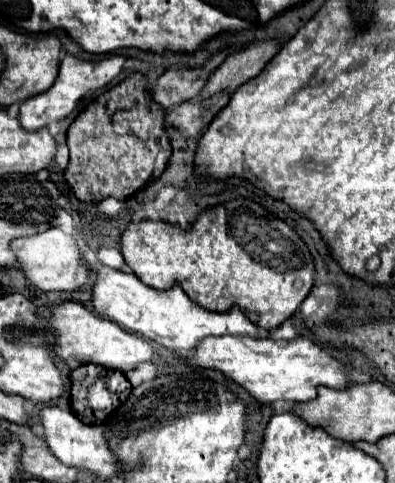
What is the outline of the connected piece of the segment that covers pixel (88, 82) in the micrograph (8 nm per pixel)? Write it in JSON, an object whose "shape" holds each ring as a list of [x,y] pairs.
{"shape":[[[66,55],[60,63],[60,71],[58,71],[58,77],[56,77],[54,85],[48,91],[44,91],[44,93],[40,93],[32,99],[22,101],[20,115],[18,115],[22,129],[38,131],[42,127],[48,127],[54,121],[60,121],[60,119],[68,117],[74,111],[74,107],[78,105],[78,101],[82,101],[84,97],[90,97],[94,91],[106,87],[122,71],[124,61],[126,59],[118,57],[118,55],[100,59],[100,61],[84,61],[84,59],[74,57],[74,55]]]}

